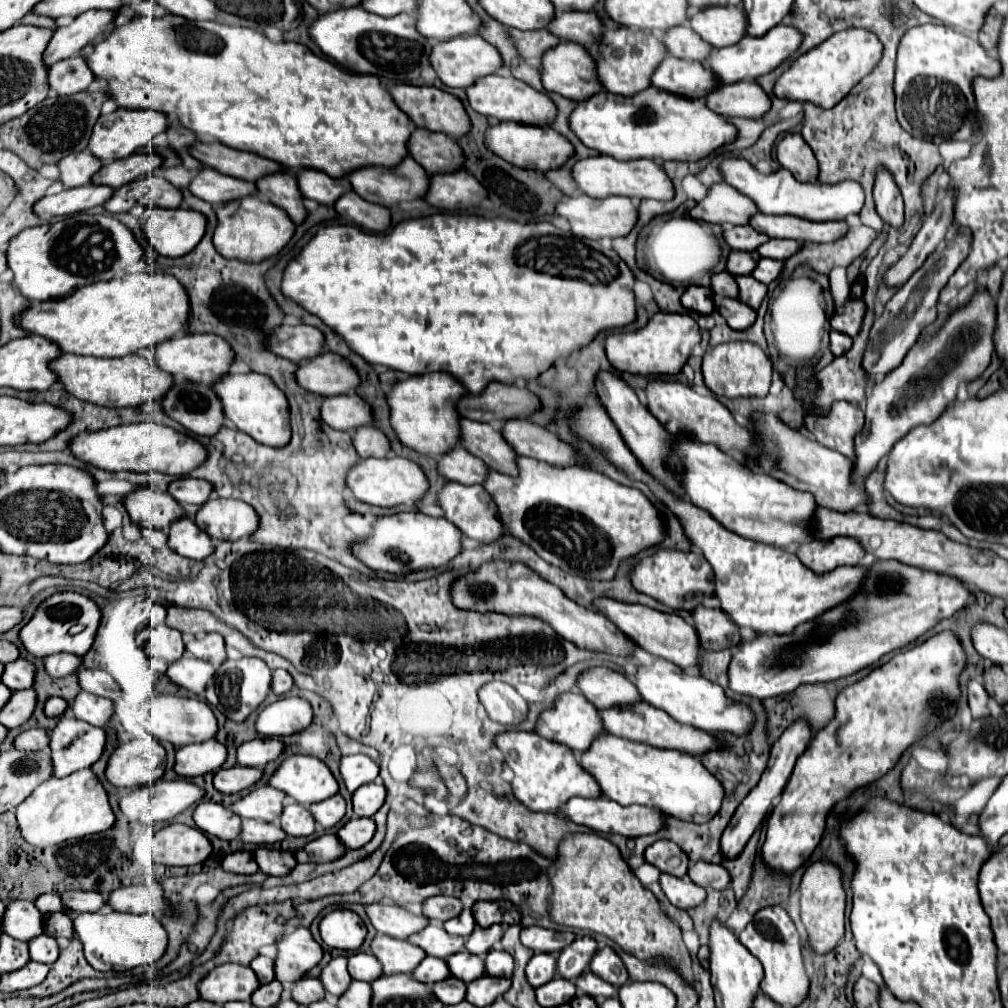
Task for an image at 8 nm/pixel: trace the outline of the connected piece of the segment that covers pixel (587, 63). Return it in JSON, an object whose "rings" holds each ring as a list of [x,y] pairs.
{"rings":[[[564,41],[548,49],[542,57],[540,71],[546,91],[574,101],[588,99],[588,95],[596,95],[602,89],[596,79],[596,63],[592,63],[586,47],[578,43]]]}

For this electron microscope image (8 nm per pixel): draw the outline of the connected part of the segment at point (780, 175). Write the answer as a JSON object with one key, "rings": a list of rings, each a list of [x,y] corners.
{"rings":[[[724,159],[720,171],[732,187],[740,193],[748,195],[762,213],[772,215],[794,215],[808,221],[842,221],[852,213],[860,213],[864,205],[864,191],[854,181],[842,181],[838,185],[816,185],[816,183],[800,183],[786,169],[778,169],[772,175],[762,175],[744,159]]]}

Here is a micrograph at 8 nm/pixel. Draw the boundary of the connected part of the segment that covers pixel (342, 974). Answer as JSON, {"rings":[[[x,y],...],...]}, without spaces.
{"rings":[[[336,957],[332,959],[320,975],[320,981],[324,983],[324,989],[332,995],[340,995],[348,989],[352,983],[352,977],[348,975],[348,959],[346,957]]]}

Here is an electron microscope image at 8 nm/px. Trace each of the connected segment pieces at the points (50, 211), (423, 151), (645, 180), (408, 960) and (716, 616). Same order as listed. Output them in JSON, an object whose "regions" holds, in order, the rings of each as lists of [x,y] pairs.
{"regions":[[[[90,183],[90,185],[62,191],[58,195],[48,195],[34,205],[34,211],[40,217],[72,215],[72,213],[80,213],[86,209],[104,205],[110,199],[110,195],[114,195],[112,187],[100,187]]],[[[416,129],[408,141],[410,155],[430,173],[448,173],[464,167],[464,151],[444,133],[432,133],[428,129]]],[[[598,155],[588,157],[582,161],[576,161],[572,175],[580,187],[582,193],[590,197],[608,197],[608,195],[624,195],[624,197],[638,197],[638,199],[658,199],[668,201],[674,199],[674,183],[664,171],[662,163],[654,163],[650,159],[636,159],[636,161],[618,161],[610,155]]],[[[376,935],[372,941],[372,953],[384,967],[384,975],[392,973],[412,973],[414,967],[426,957],[420,947],[408,941],[400,941],[388,935]]],[[[698,605],[692,613],[694,627],[700,635],[700,645],[704,651],[722,651],[728,647],[728,633],[736,633],[738,627],[720,611],[720,607]]]]}

